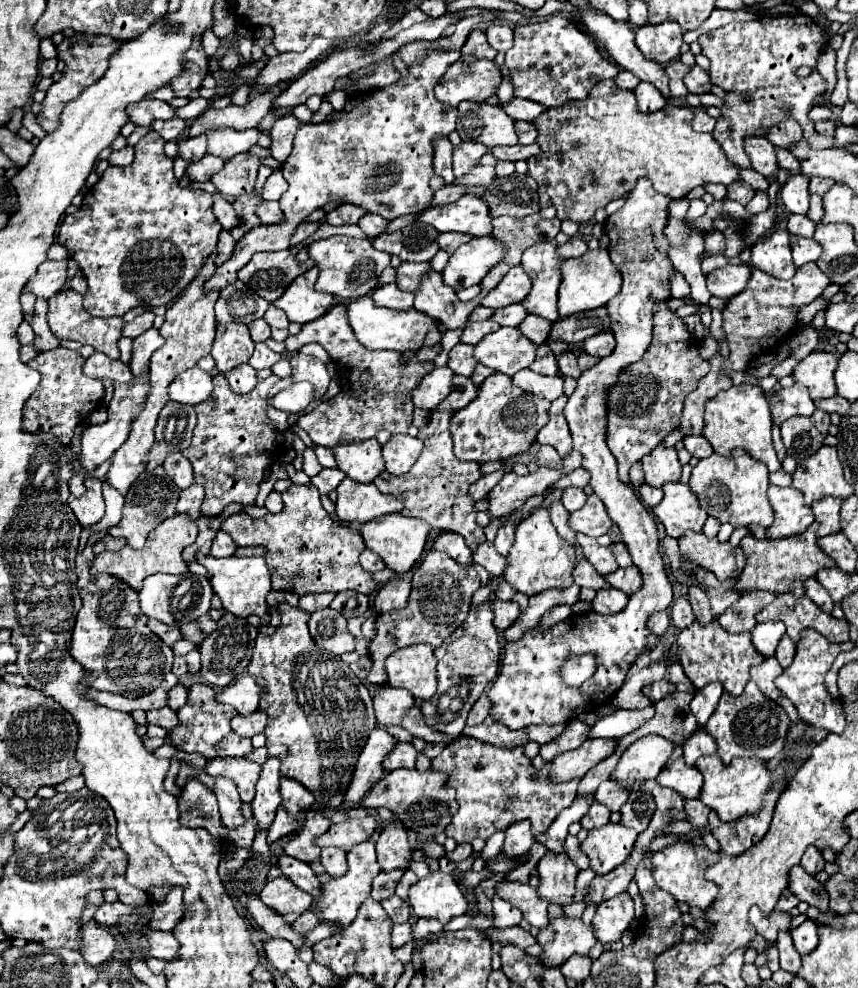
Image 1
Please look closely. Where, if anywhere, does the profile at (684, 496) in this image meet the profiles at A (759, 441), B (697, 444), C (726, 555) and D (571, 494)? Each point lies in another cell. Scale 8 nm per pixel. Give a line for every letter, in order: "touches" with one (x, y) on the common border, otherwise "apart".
A: apart
B: apart
C: touches (688, 531)
D: apart

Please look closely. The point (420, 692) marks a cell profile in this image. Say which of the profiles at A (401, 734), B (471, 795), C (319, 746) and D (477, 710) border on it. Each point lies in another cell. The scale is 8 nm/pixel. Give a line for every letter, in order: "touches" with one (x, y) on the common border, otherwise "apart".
A: apart
B: apart
C: apart
D: apart

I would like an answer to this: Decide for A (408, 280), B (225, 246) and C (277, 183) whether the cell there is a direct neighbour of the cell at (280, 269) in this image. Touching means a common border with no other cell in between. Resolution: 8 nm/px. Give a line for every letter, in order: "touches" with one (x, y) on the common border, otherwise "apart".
A: apart
B: apart
C: apart

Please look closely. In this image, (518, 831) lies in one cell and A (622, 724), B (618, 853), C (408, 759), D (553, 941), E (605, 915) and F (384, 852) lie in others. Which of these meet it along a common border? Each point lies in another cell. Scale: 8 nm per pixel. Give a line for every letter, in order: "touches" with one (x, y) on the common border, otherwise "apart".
A: apart
B: apart
C: apart
D: apart
E: apart
F: apart

